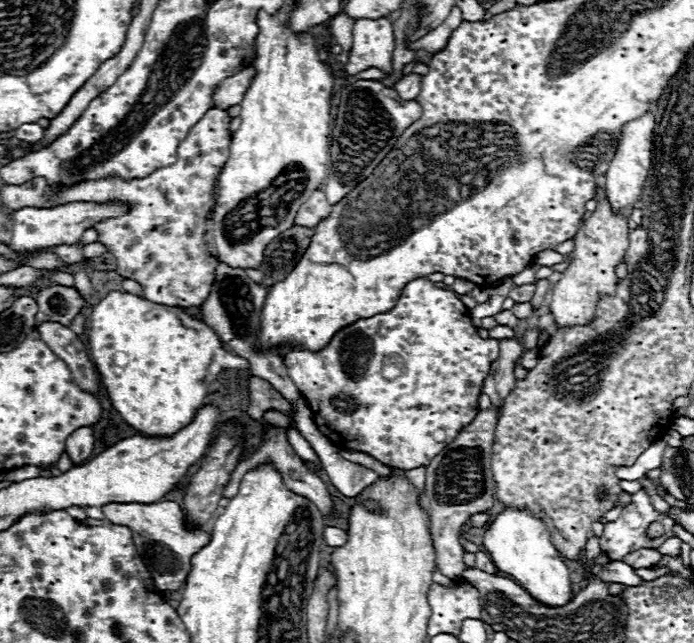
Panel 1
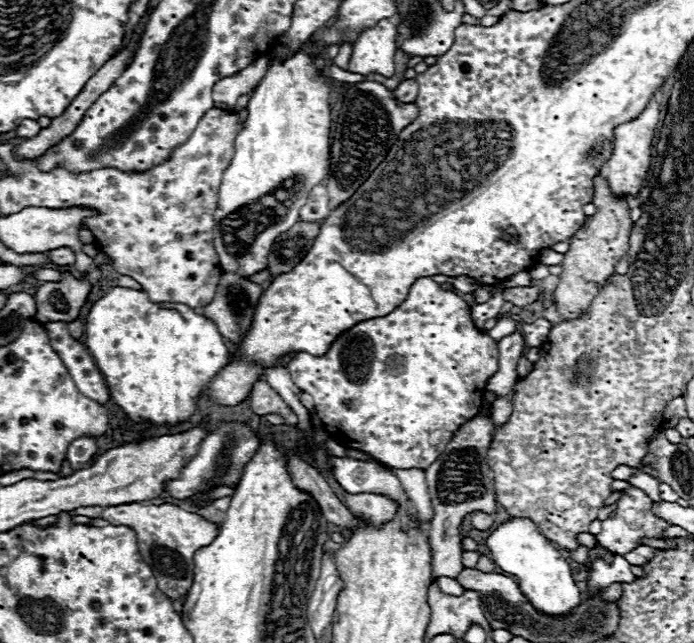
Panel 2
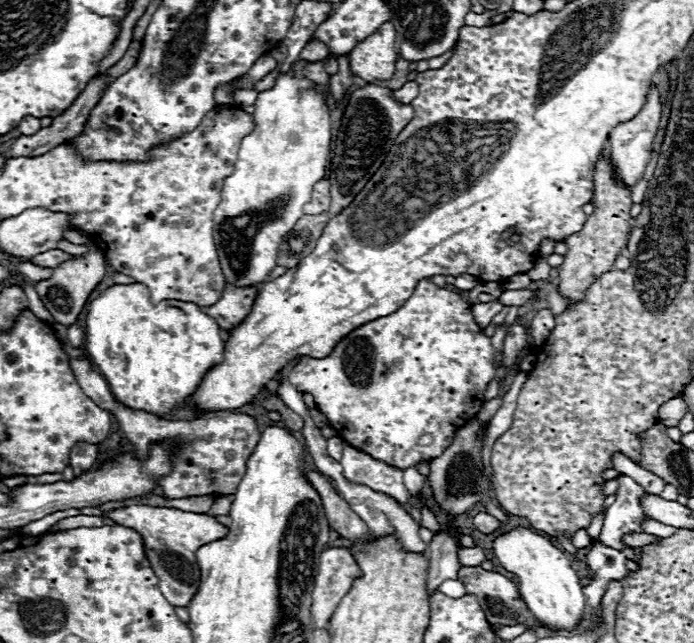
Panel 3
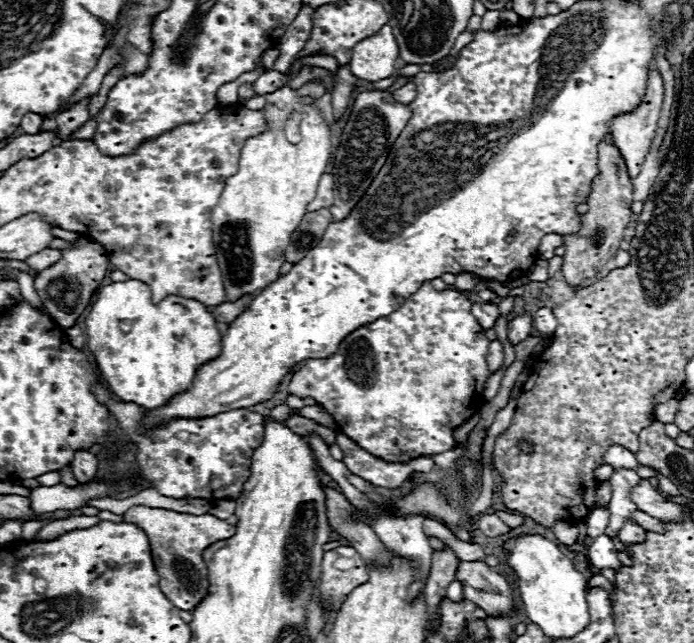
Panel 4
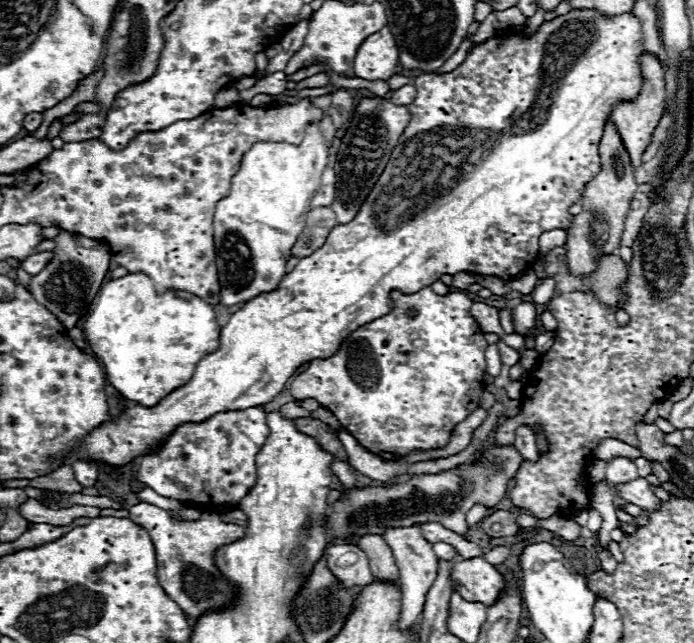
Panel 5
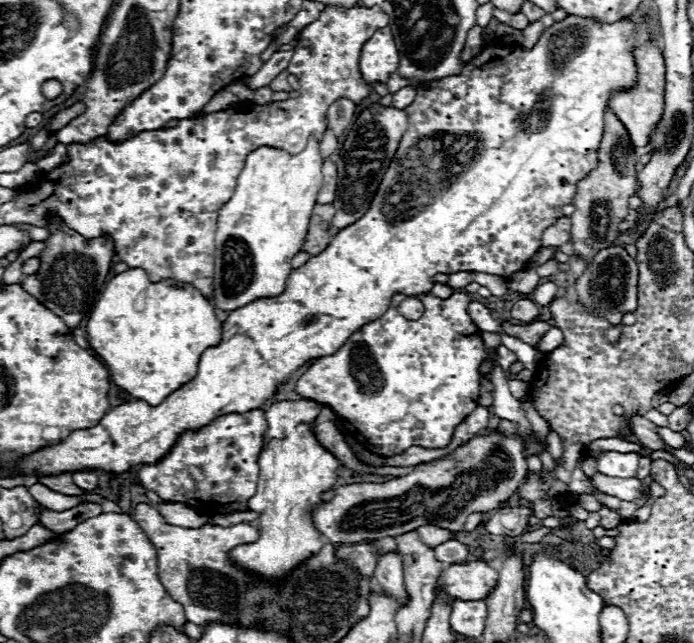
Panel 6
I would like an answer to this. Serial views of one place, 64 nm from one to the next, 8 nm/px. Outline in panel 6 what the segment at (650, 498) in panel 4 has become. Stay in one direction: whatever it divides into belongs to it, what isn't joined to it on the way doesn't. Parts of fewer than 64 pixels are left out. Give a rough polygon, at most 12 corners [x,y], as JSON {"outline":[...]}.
{"outline":[[590,478],[596,490],[628,502],[638,498],[638,478]]}

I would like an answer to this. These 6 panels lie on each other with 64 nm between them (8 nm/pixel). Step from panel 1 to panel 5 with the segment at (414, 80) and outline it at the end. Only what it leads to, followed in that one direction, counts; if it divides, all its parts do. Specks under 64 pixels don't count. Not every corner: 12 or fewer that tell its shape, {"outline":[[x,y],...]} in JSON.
{"outline":[[410,84],[392,92],[396,106],[408,106],[416,98],[416,88]]}

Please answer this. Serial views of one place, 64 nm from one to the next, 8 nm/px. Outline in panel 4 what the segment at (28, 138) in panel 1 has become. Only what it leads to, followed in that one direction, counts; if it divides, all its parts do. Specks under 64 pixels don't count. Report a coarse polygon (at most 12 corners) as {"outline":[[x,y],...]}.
{"outline":[[26,114],[20,128],[26,134],[38,134],[42,130],[40,114]]}

